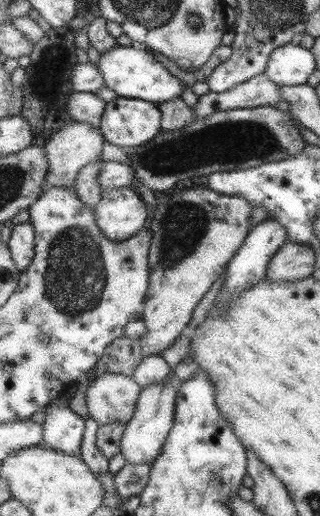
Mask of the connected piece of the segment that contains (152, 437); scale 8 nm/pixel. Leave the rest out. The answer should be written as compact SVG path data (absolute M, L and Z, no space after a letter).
M176 374L164 381L150 387L142 389L136 414L128 422L121 442L121 454L127 463L141 465L144 463L154 463L163 454L166 440L174 426L176 420L176 400L179 397L180 382L176 379Z

